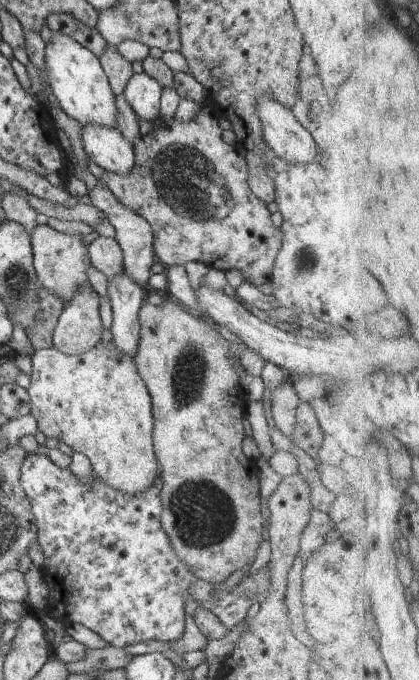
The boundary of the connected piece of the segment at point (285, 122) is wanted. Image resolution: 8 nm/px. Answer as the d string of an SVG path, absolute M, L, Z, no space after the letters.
M260 96L256 102L256 114L262 124L265 141L278 158L290 164L316 161L314 138L297 120L291 108L270 96Z

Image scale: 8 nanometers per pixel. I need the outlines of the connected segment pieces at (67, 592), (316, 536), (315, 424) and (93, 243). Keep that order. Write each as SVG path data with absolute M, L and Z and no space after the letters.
M28 453L22 462L19 479L23 491L26 492L26 496L31 502L32 514L34 514L35 523L37 524L37 541L40 544L40 548L42 548L44 558L46 558L42 571L43 579L46 581L50 592L47 597L47 608L41 617L50 616L50 618L57 618L63 622L66 628L73 623L82 624L86 628L96 632L96 634L99 634L108 644L120 648L139 644L142 640L148 641L149 639L154 639L174 642L182 637L186 616L186 596L191 596L188 592L189 587L197 579L194 576L194 572L190 570L190 566L184 560L180 560L178 554L172 548L168 532L164 532L161 522L162 478L160 478L160 474L156 476L156 480L154 480L154 484L150 488L146 488L144 492L140 492L136 496L130 496L126 492L110 488L110 484L106 484L104 480L98 479L98 476L95 474L93 482L85 485L84 483L86 482L78 479L70 468L58 467L46 454Z
M314 508L312 514L310 514L310 522L308 522L302 534L299 556L306 560L315 545L322 545L325 541L328 541L338 527L342 528L336 522L335 525L333 524L329 512L322 512L318 508Z
M301 401L296 408L295 444L314 459L323 438L324 434L313 406L309 402Z
M97 235L89 240L88 256L91 265L112 281L123 270L124 256L116 238Z

